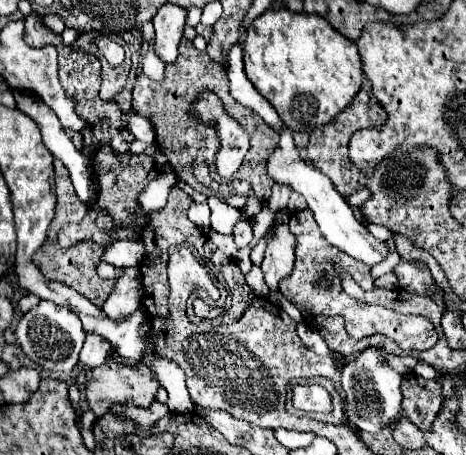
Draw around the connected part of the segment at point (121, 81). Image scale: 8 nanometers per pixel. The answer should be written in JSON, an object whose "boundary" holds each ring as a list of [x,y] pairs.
{"boundary":[[[97,50],[93,54],[99,62],[101,62],[101,76],[103,76],[103,84],[99,90],[99,98],[101,100],[113,100],[113,96],[121,90],[121,86],[125,86],[127,82],[127,70],[125,66],[111,66],[103,54]]]}

